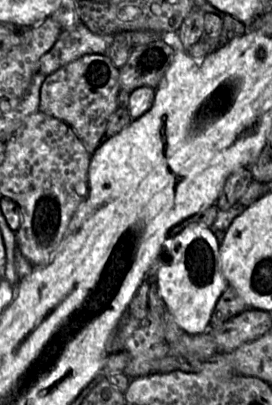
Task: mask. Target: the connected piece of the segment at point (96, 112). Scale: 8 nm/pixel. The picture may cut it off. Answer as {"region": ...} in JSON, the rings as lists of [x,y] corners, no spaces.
{"region":[[[102,54],[84,55],[46,76],[40,89],[39,112],[68,124],[92,155],[105,139],[105,130],[117,109],[119,69]]]}

